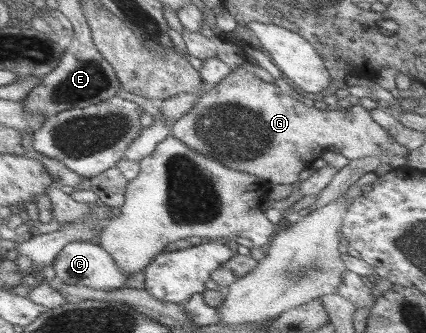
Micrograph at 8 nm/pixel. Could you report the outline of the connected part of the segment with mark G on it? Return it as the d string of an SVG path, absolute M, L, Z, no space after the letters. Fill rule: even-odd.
M238 68L231 70L220 83L208 87L190 112L172 125L171 135L180 139L190 150L217 160L234 171L252 175L264 182L292 185L299 181L299 175L304 169L322 157L328 146L335 146L338 154L350 160L377 156L382 158L382 162L390 164L390 158L400 156L408 161L409 150L398 144L382 125L376 124L370 112L360 105L352 105L348 109L310 108L310 105L306 106L290 95L284 95L275 84L263 82L251 72Z

